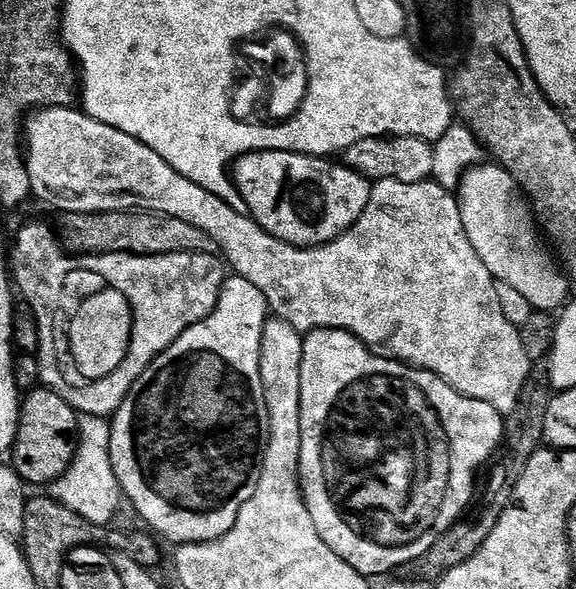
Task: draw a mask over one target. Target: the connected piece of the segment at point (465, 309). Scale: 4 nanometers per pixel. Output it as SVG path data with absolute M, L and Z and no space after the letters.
M46 106L29 113L22 127L22 146L26 151L28 178L32 181L35 197L40 197L42 201L49 202L50 205L57 206L60 210L68 210L69 215L108 214L112 210L129 212L137 210L154 214L169 214L178 220L186 220L190 224L194 224L196 228L202 228L212 237L212 241L217 247L221 246L224 249L225 255L223 254L223 257L226 259L227 265L231 269L233 266L236 269L233 271L239 277L250 280L250 284L254 284L260 289L266 296L271 313L275 317L283 319L287 325L293 326L294 329L301 332L349 330L354 337L362 339L366 345L379 348L385 355L407 362L409 366L417 367L429 375L437 374L444 381L441 383L447 384L451 389L466 395L468 398L482 400L486 404L490 404L500 414L507 416L510 412L514 412L522 388L534 369L534 363L528 359L528 350L524 347L523 336L520 335L523 333L517 326L506 320L506 316L503 315L502 304L499 302L496 275L490 272L490 268L481 260L474 244L470 244L470 240L466 236L466 228L464 227L457 195L446 189L445 186L439 186L435 180L406 184L402 180L394 180L393 178L379 179L372 187L364 215L345 234L338 235L332 242L325 242L323 246L292 246L291 243L283 242L282 239L268 234L256 222L255 218L249 216L243 209L240 209L241 211L235 210L237 207L233 203L224 202L205 186L199 186L194 180L179 174L167 160L158 156L158 152L154 152L134 136L130 136L110 124L102 124L98 120L94 120L89 114L84 113L83 109L73 108L72 106Z

